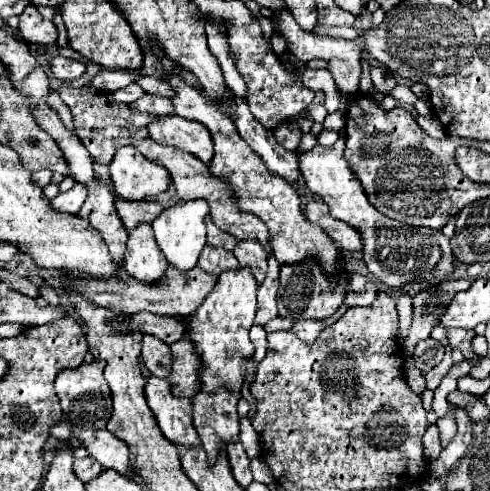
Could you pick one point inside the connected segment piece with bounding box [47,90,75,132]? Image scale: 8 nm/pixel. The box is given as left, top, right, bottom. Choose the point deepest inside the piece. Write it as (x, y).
(54, 100)

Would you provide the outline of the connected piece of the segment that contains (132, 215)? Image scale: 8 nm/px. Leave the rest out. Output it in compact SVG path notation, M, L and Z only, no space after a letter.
M116 198L116 212L120 214L120 220L124 222L126 230L132 230L140 222L152 222L156 214L162 212L162 204L146 200L146 202L122 202L122 198Z

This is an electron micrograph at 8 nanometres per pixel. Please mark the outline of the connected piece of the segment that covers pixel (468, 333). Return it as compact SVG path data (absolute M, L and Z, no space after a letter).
M450 328L448 330L448 340L450 340L450 346L452 348L458 348L462 350L464 358L472 358L474 352L470 348L470 340L474 338L474 330L460 330L460 328Z

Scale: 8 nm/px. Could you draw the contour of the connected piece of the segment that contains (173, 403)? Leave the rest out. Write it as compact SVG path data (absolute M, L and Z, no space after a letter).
M148 376L144 394L150 410L158 420L158 426L162 428L162 434L168 440L184 446L200 444L200 438L192 424L192 404L188 398L176 398L168 380Z

